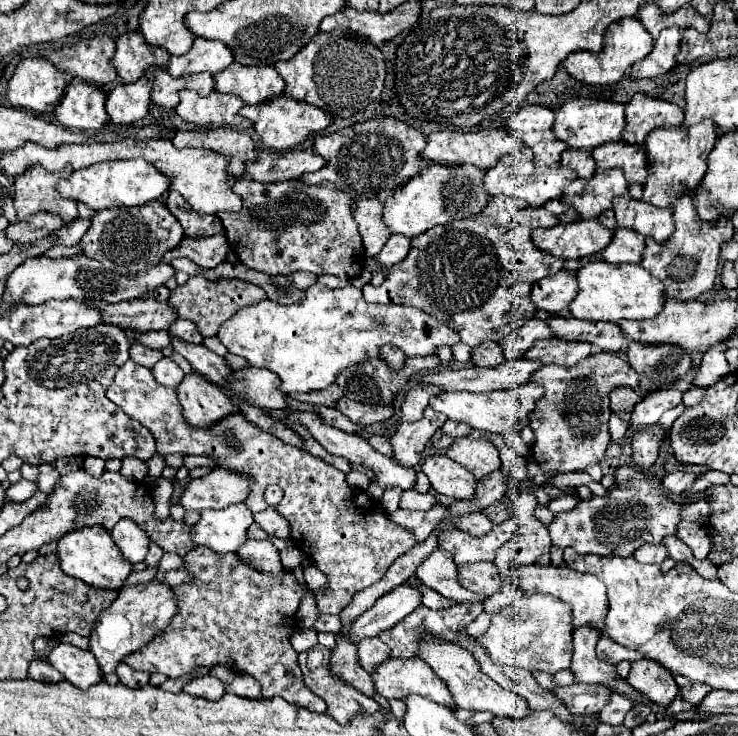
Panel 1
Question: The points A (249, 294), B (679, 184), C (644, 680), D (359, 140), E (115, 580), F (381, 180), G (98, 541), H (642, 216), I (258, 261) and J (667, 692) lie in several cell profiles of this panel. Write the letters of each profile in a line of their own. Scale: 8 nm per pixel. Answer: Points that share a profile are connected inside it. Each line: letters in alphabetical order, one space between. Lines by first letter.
A
B
C J
D F
E G
H
I

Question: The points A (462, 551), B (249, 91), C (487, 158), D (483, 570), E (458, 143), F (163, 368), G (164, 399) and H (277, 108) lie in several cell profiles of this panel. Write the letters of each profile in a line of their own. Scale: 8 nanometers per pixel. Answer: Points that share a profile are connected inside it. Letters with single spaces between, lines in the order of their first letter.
A
B
C E
D
F
G
H

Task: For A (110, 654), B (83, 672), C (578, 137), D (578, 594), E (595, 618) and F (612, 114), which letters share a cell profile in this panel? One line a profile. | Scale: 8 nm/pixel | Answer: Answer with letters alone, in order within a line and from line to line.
A
B
C F
D E

